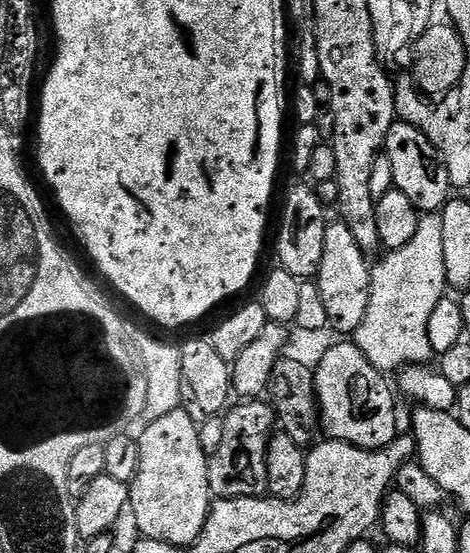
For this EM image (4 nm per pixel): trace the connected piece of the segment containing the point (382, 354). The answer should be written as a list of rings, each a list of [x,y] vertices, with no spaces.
[[[424,213],[420,216],[418,231],[411,241],[402,249],[388,251],[380,264],[370,271],[370,301],[366,309],[364,324],[355,332],[354,342],[362,349],[362,353],[379,371],[395,372],[407,364],[427,364],[428,358],[433,358],[430,337],[427,336],[427,326],[434,307],[446,295],[448,278],[446,265],[442,261],[442,217],[439,213]]]

